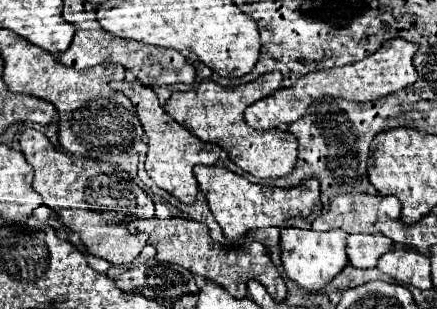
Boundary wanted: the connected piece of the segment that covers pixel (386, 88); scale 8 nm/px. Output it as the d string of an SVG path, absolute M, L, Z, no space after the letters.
M391 39L385 41L373 55L345 65L345 67L333 67L323 71L313 71L309 75L303 75L295 81L295 85L287 89L277 89L265 99L259 99L257 103L249 105L245 109L245 121L253 129L271 129L271 127L287 127L289 123L301 119L305 115L305 109L311 105L311 101L321 97L341 97L349 101L375 101L383 95L395 93L397 89L409 87L417 81L417 71L413 67L413 55L419 47L415 43L409 43L405 39Z

